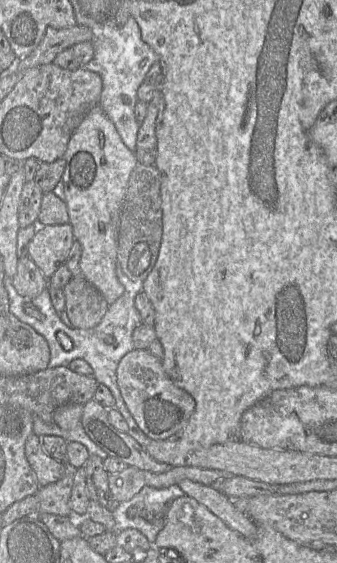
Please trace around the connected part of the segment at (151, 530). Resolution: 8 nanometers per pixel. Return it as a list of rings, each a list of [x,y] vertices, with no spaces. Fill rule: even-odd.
[[[178,484],[162,489],[144,486],[129,501],[120,502],[112,512],[115,532],[133,528],[139,530],[150,543],[154,543],[158,533],[165,525],[169,504],[184,495],[186,494]],[[132,506],[139,509],[139,515],[129,518],[127,510]]]

